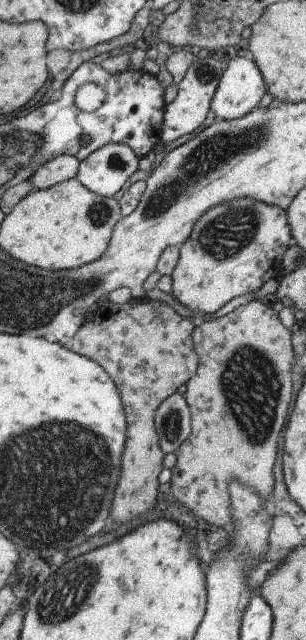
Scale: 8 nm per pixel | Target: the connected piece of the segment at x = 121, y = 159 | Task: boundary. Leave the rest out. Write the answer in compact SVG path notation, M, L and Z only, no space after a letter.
M110 143L81 161L77 178L94 193L103 197L112 197L124 188L124 181L128 182L127 179L134 176L139 169L140 157L130 146L124 143Z

